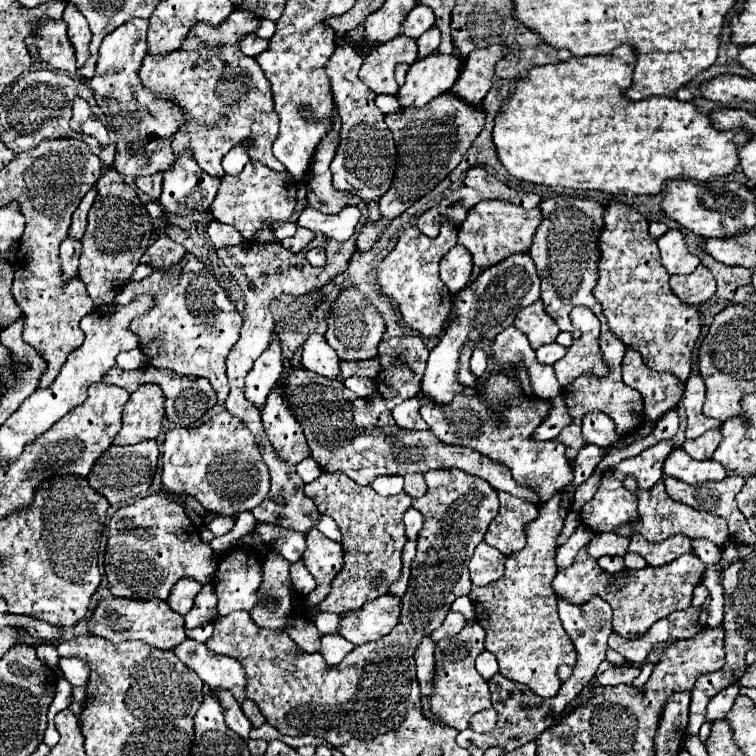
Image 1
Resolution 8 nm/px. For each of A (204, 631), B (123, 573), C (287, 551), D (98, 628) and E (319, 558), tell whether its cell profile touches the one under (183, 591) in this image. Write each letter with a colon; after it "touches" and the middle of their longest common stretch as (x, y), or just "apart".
A: apart
B: touches (182, 579)
C: apart
D: touches (173, 609)
E: apart

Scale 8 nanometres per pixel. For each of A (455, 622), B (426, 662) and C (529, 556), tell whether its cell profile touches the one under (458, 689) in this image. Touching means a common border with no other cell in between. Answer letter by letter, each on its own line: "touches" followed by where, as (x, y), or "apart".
A: touches (454, 635)
B: touches (433, 665)
C: touches (483, 631)

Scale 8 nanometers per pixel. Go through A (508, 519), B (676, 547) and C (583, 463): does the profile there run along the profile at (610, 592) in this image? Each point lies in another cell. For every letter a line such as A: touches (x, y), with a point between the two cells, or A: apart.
A: apart
B: touches (669, 562)
C: apart

